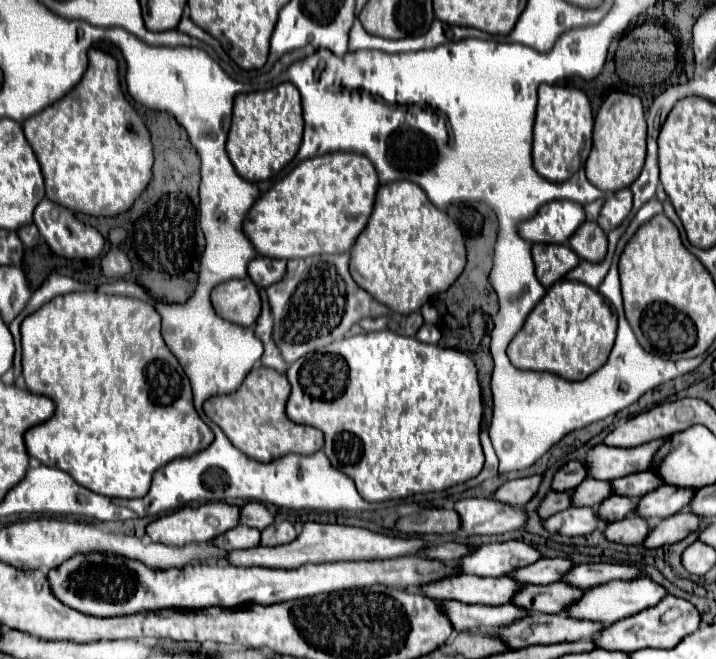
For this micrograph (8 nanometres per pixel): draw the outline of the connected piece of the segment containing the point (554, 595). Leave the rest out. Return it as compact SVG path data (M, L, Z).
M565 582L547 584L547 586L523 586L523 592L511 600L517 608L523 608L527 612L547 612L547 614L559 614L567 604L579 600L581 590L573 588Z

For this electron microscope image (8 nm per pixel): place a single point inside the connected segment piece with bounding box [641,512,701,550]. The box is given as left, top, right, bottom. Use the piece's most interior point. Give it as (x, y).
(670, 530)

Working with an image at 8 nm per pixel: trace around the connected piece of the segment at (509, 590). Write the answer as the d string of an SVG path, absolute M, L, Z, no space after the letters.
M469 574L445 576L431 584L423 584L417 590L431 600L459 600L465 604L507 604L511 596L521 588L515 580L481 578Z

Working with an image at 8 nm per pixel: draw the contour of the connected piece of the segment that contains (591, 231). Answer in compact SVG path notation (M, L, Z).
M583 222L579 226L579 232L571 236L569 246L579 258L587 262L601 262L607 252L607 234L603 228L599 228L597 222Z

